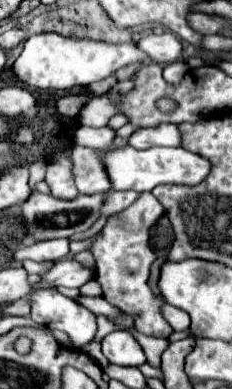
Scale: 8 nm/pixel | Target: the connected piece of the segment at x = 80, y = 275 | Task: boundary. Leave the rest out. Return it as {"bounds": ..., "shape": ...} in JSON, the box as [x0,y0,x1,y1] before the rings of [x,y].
{"bounds":[32,258,94,288],"shape":[[[64,258],[64,260],[54,262],[54,266],[46,274],[42,274],[42,280],[40,282],[32,284],[32,288],[58,288],[58,286],[80,288],[92,276],[94,276],[94,272],[90,268],[80,266],[72,258]]]}

